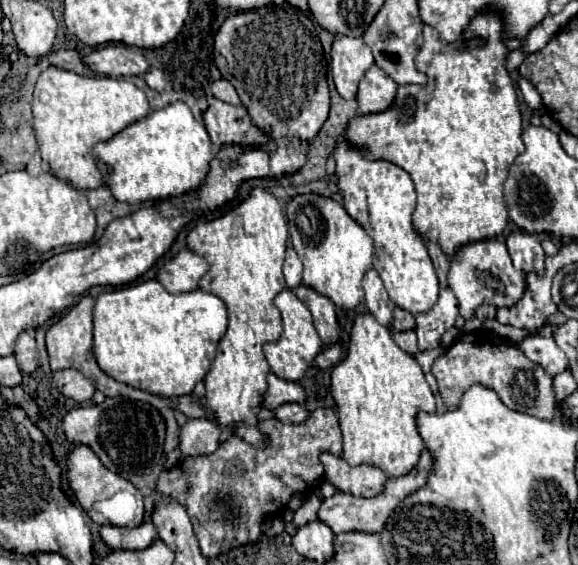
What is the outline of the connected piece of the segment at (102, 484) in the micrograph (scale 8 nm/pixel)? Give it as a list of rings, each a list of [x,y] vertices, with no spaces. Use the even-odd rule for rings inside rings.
[[[78,444],[76,454],[72,454],[70,458],[70,486],[76,492],[76,498],[80,500],[82,508],[96,524],[106,524],[106,518],[94,510],[94,504],[120,490],[130,490],[136,496],[144,516],[142,494],[132,486],[132,482],[106,470],[98,456],[84,444]]]

